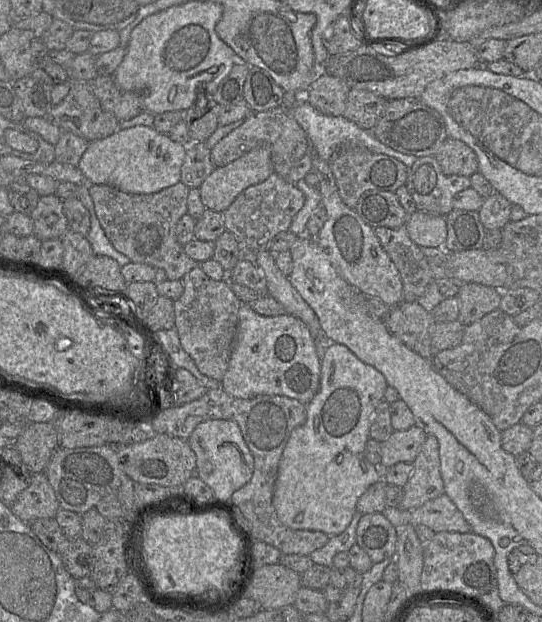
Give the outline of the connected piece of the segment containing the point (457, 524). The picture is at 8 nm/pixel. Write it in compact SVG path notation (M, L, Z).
M446 495L431 499L412 510L390 510L395 527L403 524L424 525L436 532L469 533L471 526Z

